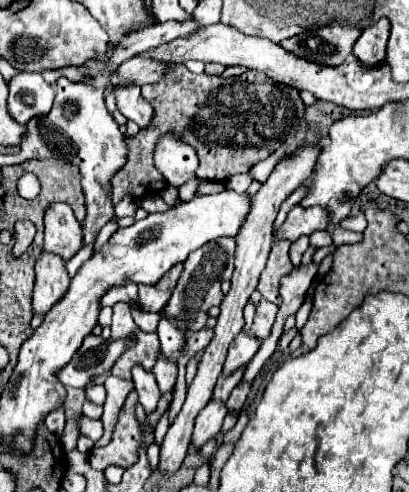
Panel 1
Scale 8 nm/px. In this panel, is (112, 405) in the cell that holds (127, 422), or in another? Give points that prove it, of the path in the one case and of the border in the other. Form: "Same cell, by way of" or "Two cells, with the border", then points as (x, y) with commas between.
Two cells, with the border (93, 449), (98, 449), (99, 447), (107, 446), (110, 443), (111, 435), (114, 431), (120, 408), (126, 401), (128, 394), (131, 391), (133, 391)

